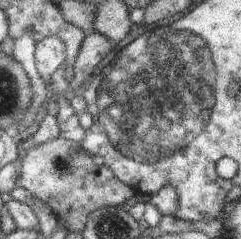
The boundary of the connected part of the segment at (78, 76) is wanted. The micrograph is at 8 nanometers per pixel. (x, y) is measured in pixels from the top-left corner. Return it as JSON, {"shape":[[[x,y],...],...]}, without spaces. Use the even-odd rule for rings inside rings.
{"shape":[[[97,31],[85,36],[73,64],[73,86],[76,87],[91,78],[104,56],[113,48],[111,41]]]}

